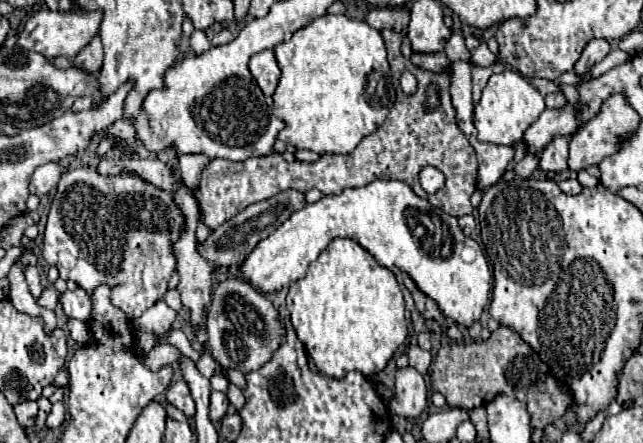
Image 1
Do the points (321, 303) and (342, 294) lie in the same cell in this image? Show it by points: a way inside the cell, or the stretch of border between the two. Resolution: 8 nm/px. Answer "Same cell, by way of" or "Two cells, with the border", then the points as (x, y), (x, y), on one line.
Same cell, by way of (321, 301)

